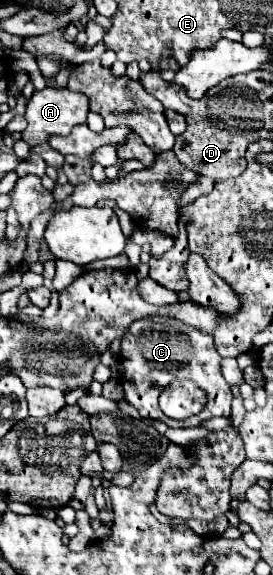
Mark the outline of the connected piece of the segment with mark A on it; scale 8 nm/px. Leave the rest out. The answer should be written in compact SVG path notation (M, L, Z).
M45 87L43 91L35 91L27 103L25 119L29 121L29 125L21 133L21 139L27 145L41 145L51 135L69 135L75 125L85 123L87 111L89 111L89 99L81 93L75 93L69 89L57 89L57 87Z

